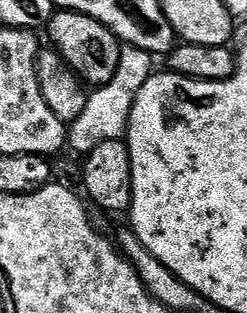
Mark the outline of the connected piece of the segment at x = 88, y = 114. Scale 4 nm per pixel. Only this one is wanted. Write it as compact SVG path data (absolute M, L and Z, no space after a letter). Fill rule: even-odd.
M124 44L120 49L118 70L114 70L114 78L110 82L93 87L87 93L86 108L79 115L78 120L67 125L68 138L66 141L69 149L73 148L80 158L89 156L94 146L102 146L102 142L111 140L124 140L128 135L128 119L132 109L132 97L142 90L144 81L153 75L154 57L150 52Z

